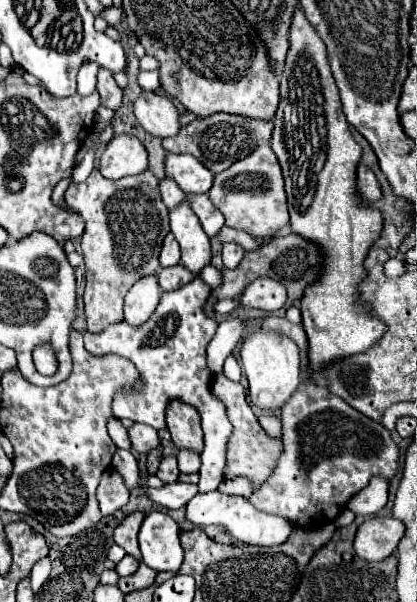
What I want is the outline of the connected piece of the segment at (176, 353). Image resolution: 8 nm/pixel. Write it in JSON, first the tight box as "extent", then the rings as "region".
{"extent":[84,279,232,493],"region":[[[192,279],[184,287],[176,291],[166,291],[160,297],[156,311],[150,319],[140,325],[132,327],[126,321],[108,325],[100,333],[84,333],[84,345],[92,355],[122,355],[130,359],[144,379],[142,389],[126,389],[114,397],[112,413],[114,417],[122,419],[128,417],[136,423],[146,423],[156,431],[166,429],[166,409],[172,401],[180,401],[190,405],[198,411],[204,431],[204,451],[202,451],[202,467],[200,467],[200,493],[216,491],[218,485],[224,481],[224,467],[226,467],[226,443],[232,435],[232,423],[228,421],[226,407],[212,395],[212,381],[214,373],[206,363],[206,345],[216,333],[218,323],[208,319],[202,313],[202,305],[210,295],[210,287],[202,283],[202,279]]]}

